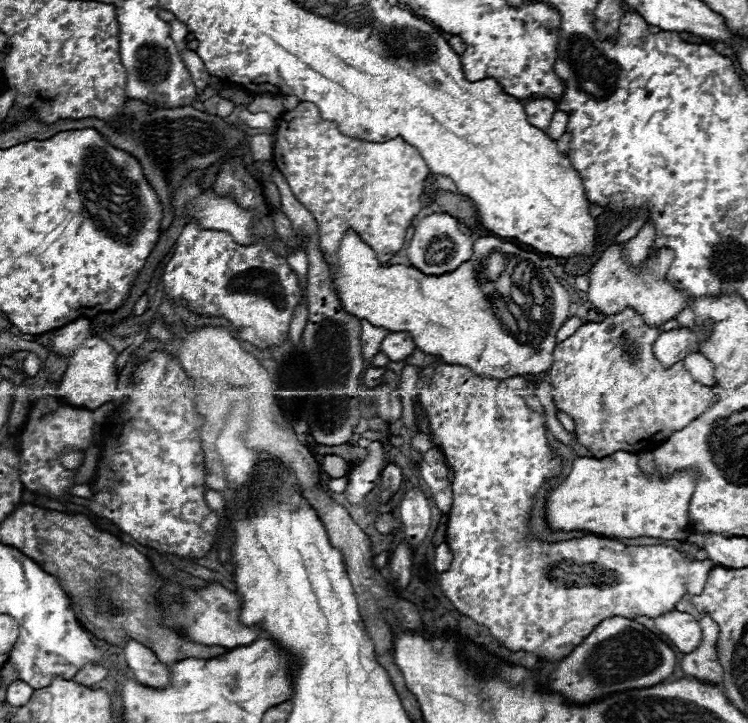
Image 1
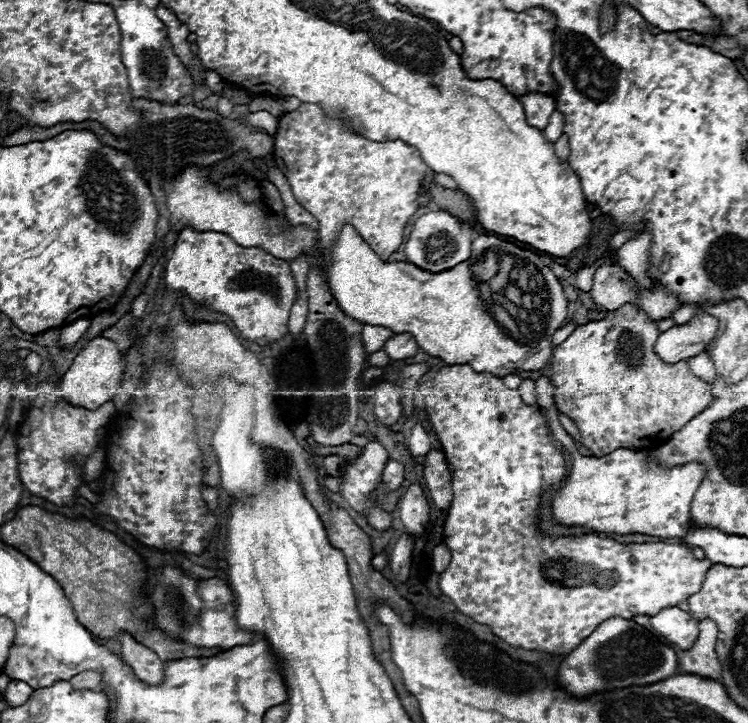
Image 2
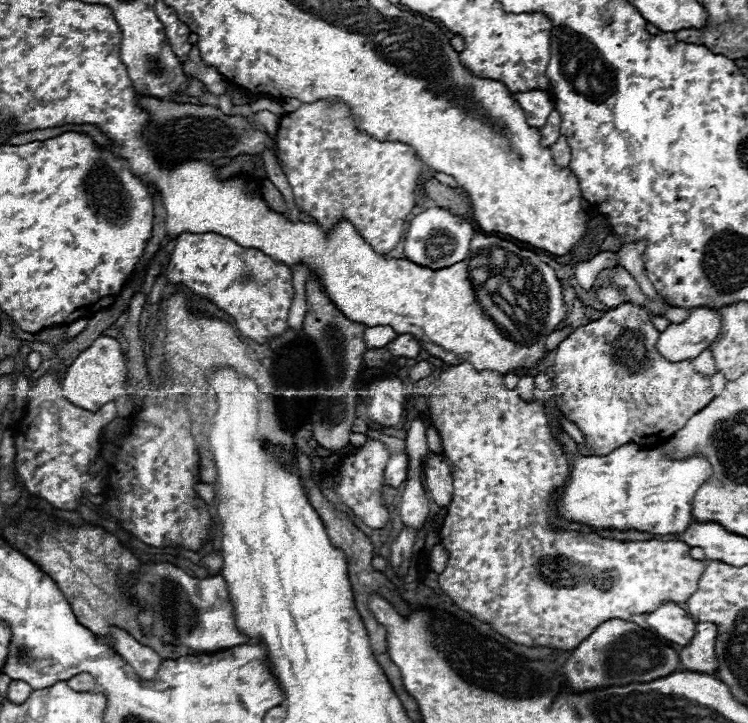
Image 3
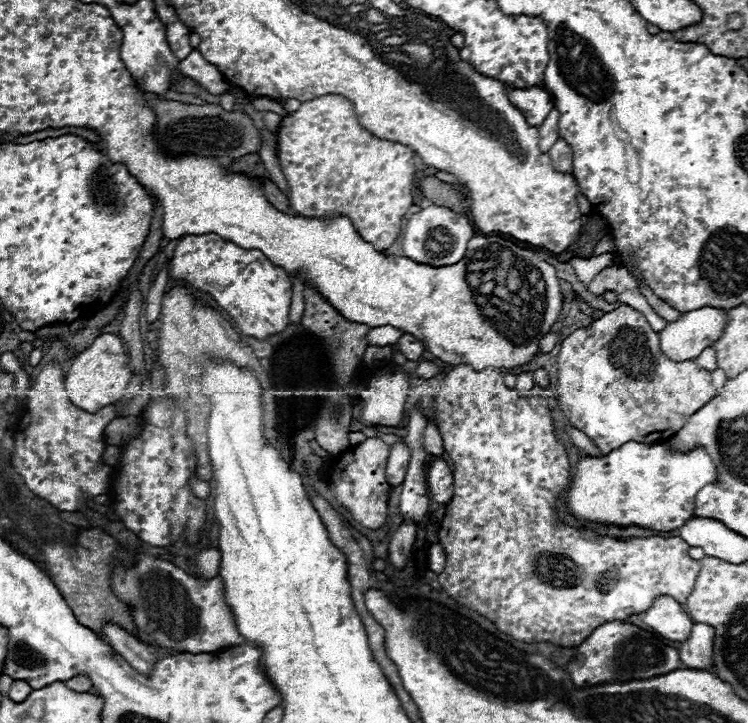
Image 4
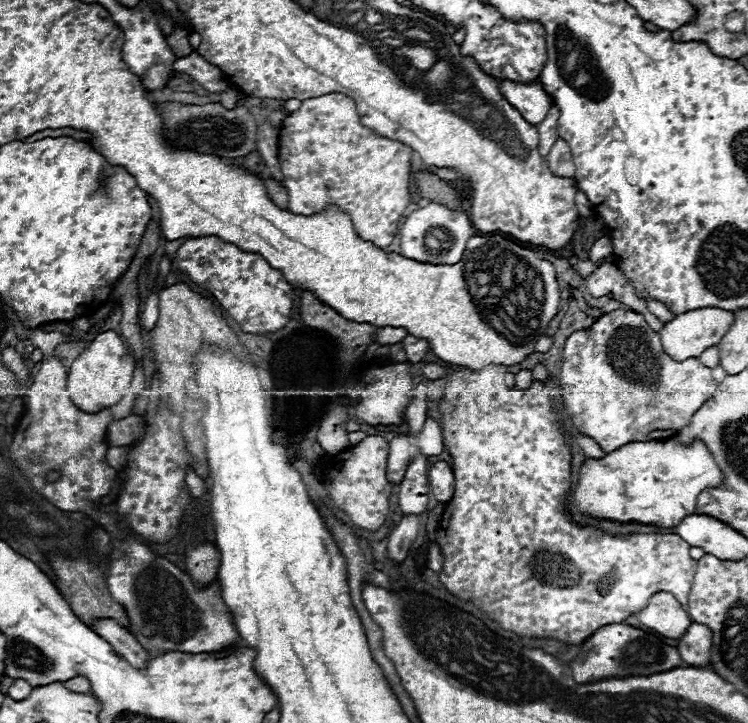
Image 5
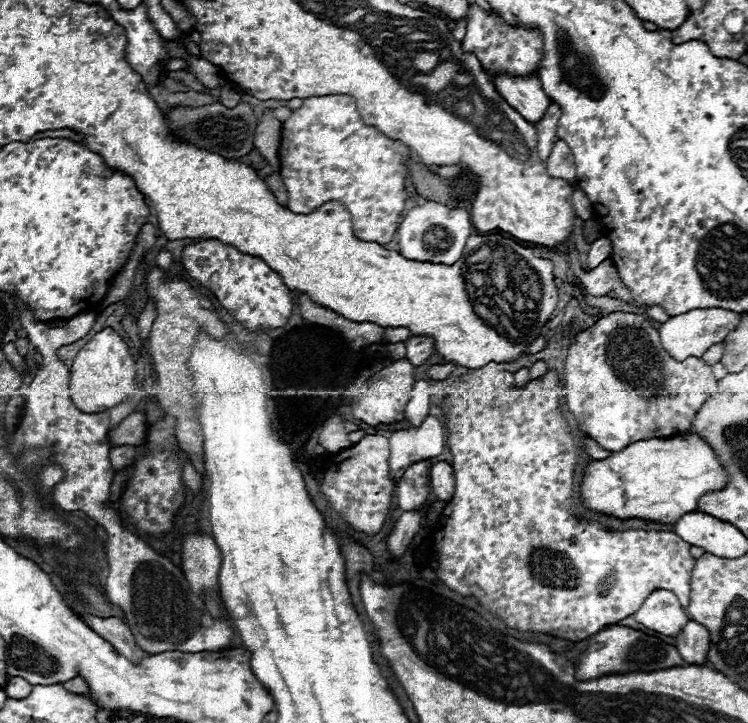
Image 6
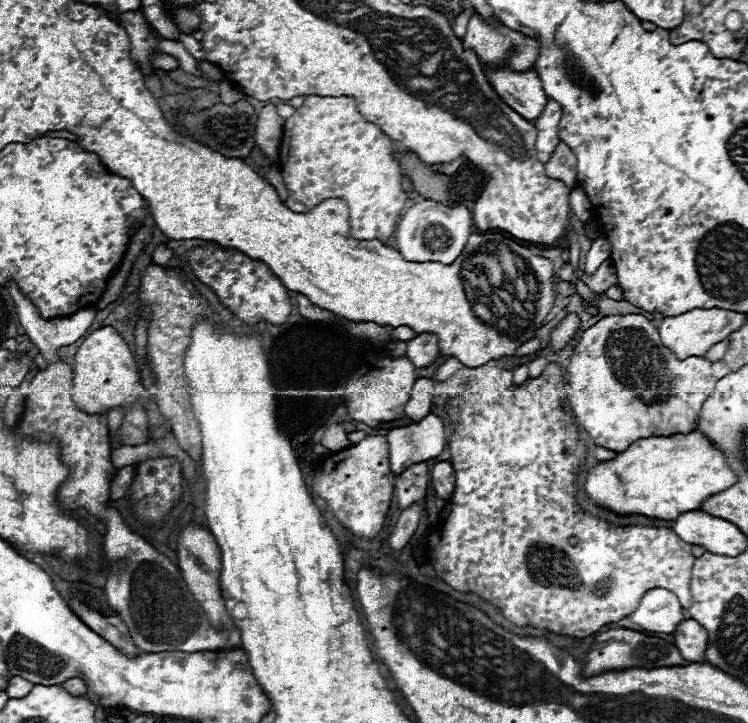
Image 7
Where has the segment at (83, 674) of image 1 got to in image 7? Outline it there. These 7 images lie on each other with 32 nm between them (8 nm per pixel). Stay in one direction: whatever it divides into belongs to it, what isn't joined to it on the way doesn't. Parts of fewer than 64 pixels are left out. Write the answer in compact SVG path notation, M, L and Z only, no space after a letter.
M70 678L70 680L62 682L62 688L72 696L84 696L86 694L86 686L80 678Z

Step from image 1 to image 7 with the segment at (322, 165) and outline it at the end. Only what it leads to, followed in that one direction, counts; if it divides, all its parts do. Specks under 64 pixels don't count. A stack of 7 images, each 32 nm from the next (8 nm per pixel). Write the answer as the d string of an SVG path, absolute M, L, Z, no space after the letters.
M308 96L304 104L284 122L280 142L280 170L288 190L286 206L292 212L310 212L316 204L326 198L342 198L350 208L350 230L358 240L380 240L386 242L394 230L396 220L404 208L406 192L402 190L402 170L392 150L404 150L398 142L390 140L376 124L364 120L356 110L356 102L348 96Z

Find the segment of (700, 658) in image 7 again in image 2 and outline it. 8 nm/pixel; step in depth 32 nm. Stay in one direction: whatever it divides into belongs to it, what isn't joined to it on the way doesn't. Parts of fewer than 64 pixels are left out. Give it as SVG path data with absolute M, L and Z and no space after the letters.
M702 620L698 624L698 630L700 630L698 640L694 642L694 646L690 650L684 650L684 654L680 656L680 666L684 672L720 680L722 666L714 652L718 626L712 620Z

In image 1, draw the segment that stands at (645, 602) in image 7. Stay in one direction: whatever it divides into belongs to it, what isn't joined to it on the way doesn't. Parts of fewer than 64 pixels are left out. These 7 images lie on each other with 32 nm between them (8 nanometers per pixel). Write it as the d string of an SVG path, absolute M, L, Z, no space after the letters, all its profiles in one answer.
M676 608L670 612L664 612L660 616L654 618L656 628L666 634L680 652L692 652L698 644L700 644L700 622L686 614L686 612L678 612Z

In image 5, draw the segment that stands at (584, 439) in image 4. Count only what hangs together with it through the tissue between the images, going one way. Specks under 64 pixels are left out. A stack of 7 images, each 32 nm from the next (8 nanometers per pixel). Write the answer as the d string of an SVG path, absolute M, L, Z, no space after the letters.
M578 434L578 446L582 448L582 452L588 456L588 458L604 458L606 456L606 452L592 440L592 438L588 438L588 436L584 436L584 434Z

